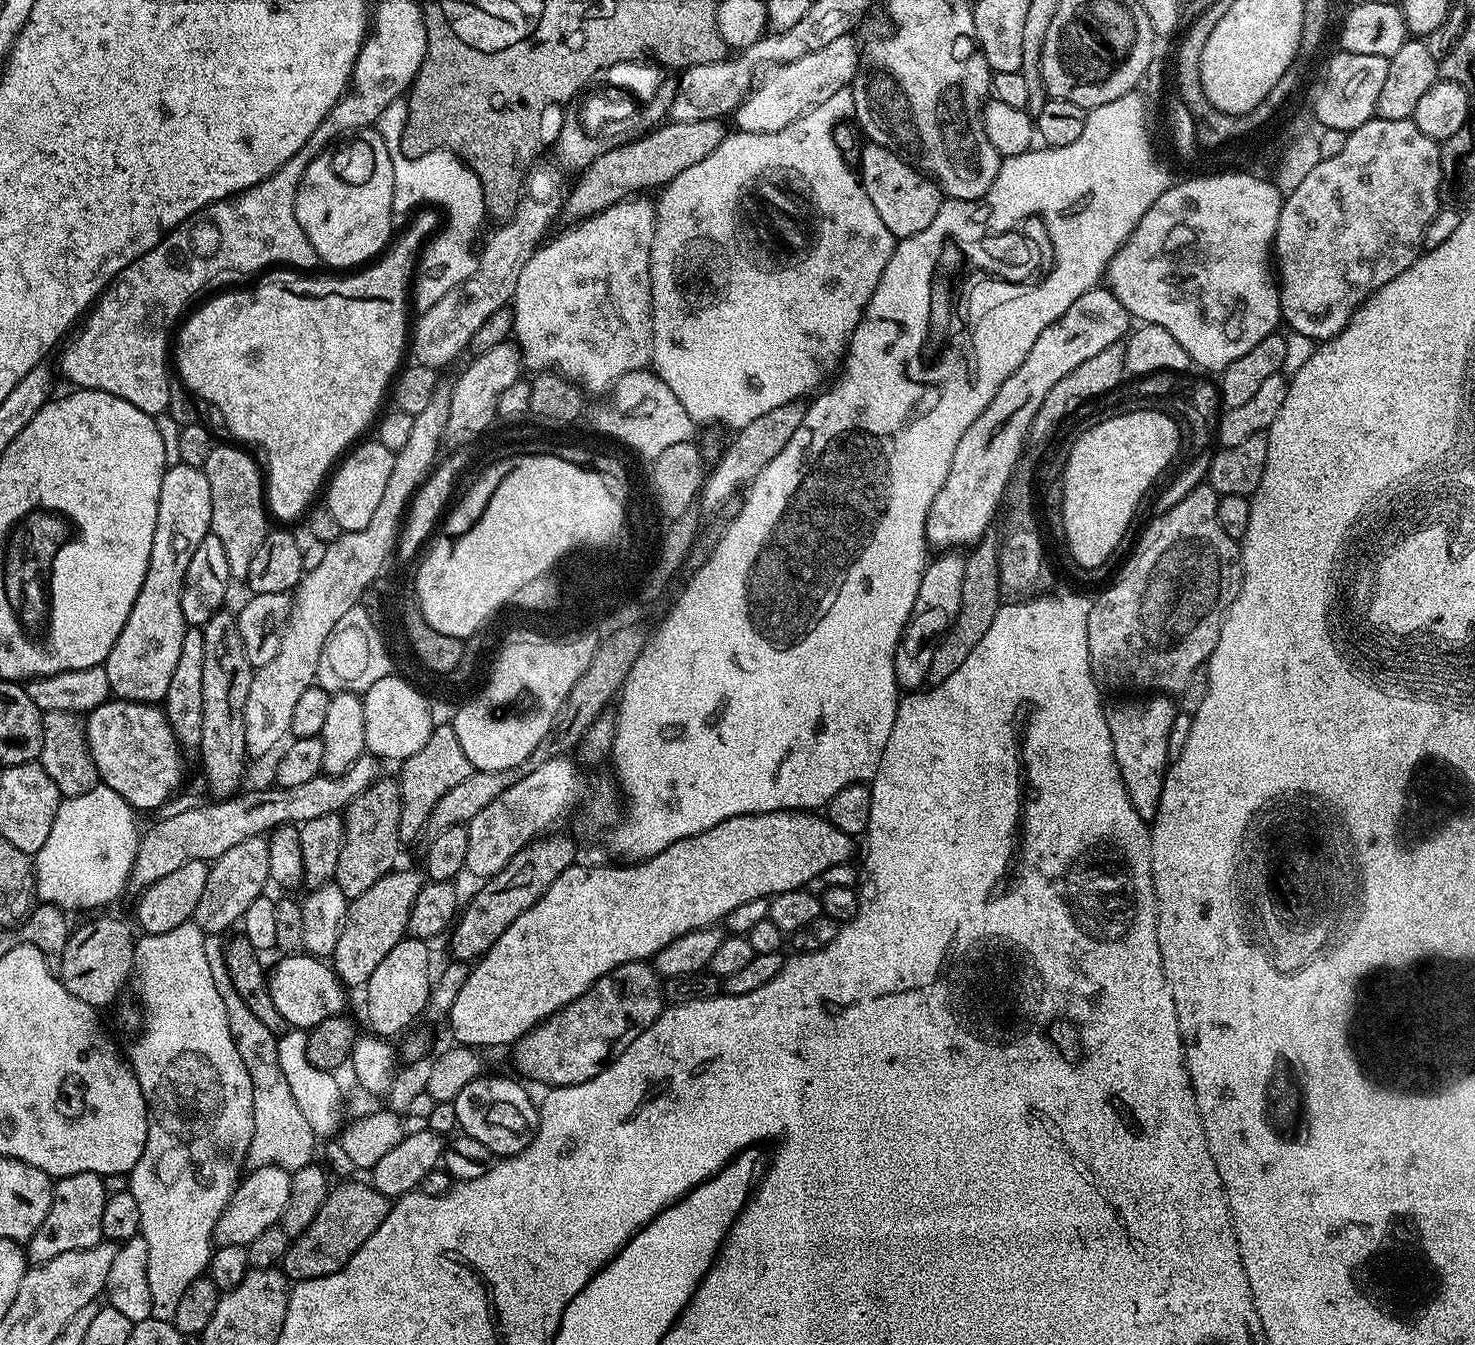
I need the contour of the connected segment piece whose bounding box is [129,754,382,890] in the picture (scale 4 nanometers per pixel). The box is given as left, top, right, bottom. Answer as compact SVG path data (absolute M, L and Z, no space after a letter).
M365 754L344 771L341 776L321 774L302 782L302 786L281 788L272 786L264 790L248 790L246 794L232 796L210 806L198 804L194 809L181 812L172 818L162 818L158 824L148 829L141 837L136 851L134 866L131 868L129 887L135 890L149 888L159 878L178 870L186 862L213 862L224 852L248 840L265 835L281 824L297 826L310 822L310 818L322 818L322 814L340 814L362 790L381 779L381 761L371 754Z

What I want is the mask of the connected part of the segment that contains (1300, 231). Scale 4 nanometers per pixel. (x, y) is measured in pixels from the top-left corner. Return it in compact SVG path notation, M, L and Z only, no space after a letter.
M1373 118L1367 120L1362 126L1358 126L1354 131L1347 133L1343 140L1344 145L1333 156L1325 155L1318 162L1318 166L1314 166L1314 170L1310 170L1310 174L1306 174L1306 179L1300 183L1298 190L1289 192L1283 197L1280 217L1278 218L1278 230L1274 241L1274 264L1275 267L1276 264L1280 267L1278 287L1280 289L1280 315L1283 323L1289 324L1287 327L1291 331L1317 342L1323 342L1337 336L1348 325L1350 318L1359 310L1360 305L1373 292L1386 286L1386 282L1398 278L1402 274L1402 270L1409 268L1421 256L1422 249L1425 247L1424 235L1427 234L1428 227L1431 226L1432 219L1435 218L1440 204L1442 205L1444 169L1442 155L1440 156L1441 145L1437 141L1426 138L1426 134L1422 134L1422 130L1418 130L1418 126L1412 119L1382 120Z

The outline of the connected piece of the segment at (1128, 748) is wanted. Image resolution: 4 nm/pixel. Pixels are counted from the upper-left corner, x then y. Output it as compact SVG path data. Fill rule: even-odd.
M1152 694L1140 699L1144 700L1128 700L1125 704L1109 707L1106 715L1110 726L1110 742L1114 742L1114 758L1118 762L1126 794L1130 794L1130 802L1140 817L1151 822L1156 819L1158 802L1162 798L1164 775L1170 763L1167 743L1178 708L1164 694Z

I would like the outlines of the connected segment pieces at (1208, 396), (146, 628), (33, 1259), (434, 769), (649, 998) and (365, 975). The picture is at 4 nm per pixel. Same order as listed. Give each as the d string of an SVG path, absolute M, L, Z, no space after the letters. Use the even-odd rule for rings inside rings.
M1151 372L1149 376L1125 379L1116 388L1111 388L1096 399L1081 405L1075 415L1066 416L1063 423L1055 429L1050 444L1056 448L1064 448L1064 444L1068 444L1072 448L1076 444L1078 433L1090 430L1110 418L1118 418L1122 414L1131 412L1164 412L1172 417L1174 410L1181 408L1183 412L1194 414L1194 418L1205 416L1209 422L1215 421L1218 412L1212 407L1217 407L1218 404L1217 385L1207 384L1204 380L1187 380L1188 378L1187 375L1174 372Z
M181 463L165 468L146 578L138 598L134 598L134 606L130 610L130 618L126 618L126 626L122 626L122 634L118 634L103 663L113 697L159 705L166 690L170 690L170 678L174 675L174 666L178 666L186 631L182 618L182 586L186 570L190 566L190 558L194 558L194 550L198 550L198 542L209 536L211 527L212 495L204 469Z
M83 1172L59 1177L52 1186L50 1214L46 1214L46 1222L42 1222L42 1226L38 1226L36 1233L26 1241L29 1265L45 1264L50 1258L58 1258L58 1254L86 1250L103 1240L102 1206L108 1197L104 1181L99 1176Z
M448 722L437 723L426 740L426 744L417 753L406 757L399 768L398 779L400 781L400 793L402 794L402 814L398 822L398 834L400 835L401 845L408 846L408 844L414 843L420 835L425 835L428 819L434 808L438 806L438 800L448 790L458 786L458 782L464 781L474 769L470 758L466 758L465 752L462 751L462 742L458 742L458 734L452 729L451 723Z
M648 962L635 964L623 964L614 970L610 970L602 978L586 990L574 1002L570 1002L564 1008L560 1008L550 1018L546 1018L536 1028L531 1028L521 1040L517 1040L511 1049L512 1060L516 1068L521 1072L521 1077L529 1076L537 1080L543 1086L561 1088L578 1082L586 1082L597 1076L612 1060L617 1060L630 1042L642 1034L664 1012L666 1001L664 998L664 985L662 977L655 967Z
M402 868L378 878L378 882L374 882L374 886L370 886L362 898L353 900L348 905L346 922L338 938L338 946L334 946L330 965L349 989L359 989L367 984L370 974L374 974L375 968L382 963L382 958L386 958L386 954L390 954L390 950L394 950L394 946L405 939L410 910L414 906L414 898L418 898L426 882L426 876L423 871Z

